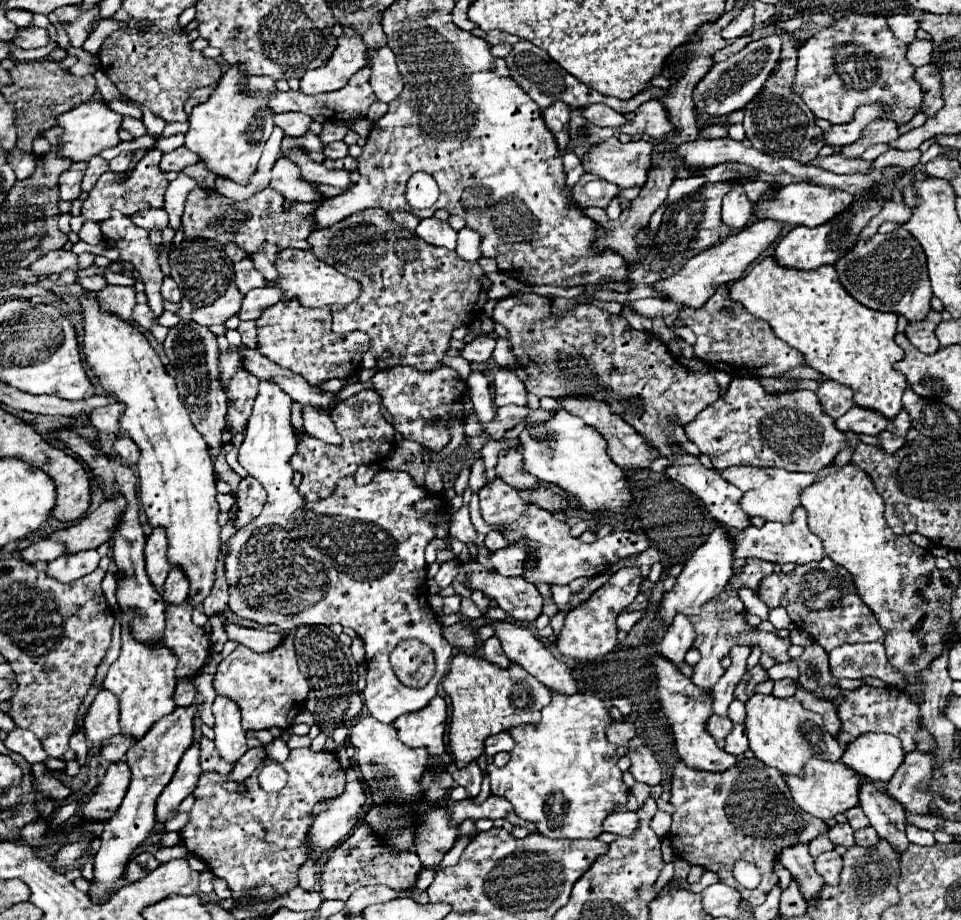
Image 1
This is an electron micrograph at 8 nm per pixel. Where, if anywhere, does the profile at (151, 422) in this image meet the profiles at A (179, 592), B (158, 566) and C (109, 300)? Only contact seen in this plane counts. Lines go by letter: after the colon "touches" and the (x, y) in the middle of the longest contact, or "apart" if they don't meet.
A: touches (185, 576)
B: touches (167, 542)
C: touches (110, 312)

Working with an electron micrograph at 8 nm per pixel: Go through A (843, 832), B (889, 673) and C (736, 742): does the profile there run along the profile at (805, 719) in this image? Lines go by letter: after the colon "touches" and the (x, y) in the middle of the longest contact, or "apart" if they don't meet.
A: apart
B: apart
C: touches (746, 735)

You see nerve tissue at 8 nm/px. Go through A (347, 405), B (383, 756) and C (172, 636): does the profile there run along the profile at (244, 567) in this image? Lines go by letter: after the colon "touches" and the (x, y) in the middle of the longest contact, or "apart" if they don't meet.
A: touches (336, 486)
B: touches (380, 721)
C: apart

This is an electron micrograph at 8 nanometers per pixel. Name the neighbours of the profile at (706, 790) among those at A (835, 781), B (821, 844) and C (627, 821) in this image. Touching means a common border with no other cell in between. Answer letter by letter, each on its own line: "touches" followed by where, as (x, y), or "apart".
A: touches (798, 805)
B: touches (817, 836)
C: apart

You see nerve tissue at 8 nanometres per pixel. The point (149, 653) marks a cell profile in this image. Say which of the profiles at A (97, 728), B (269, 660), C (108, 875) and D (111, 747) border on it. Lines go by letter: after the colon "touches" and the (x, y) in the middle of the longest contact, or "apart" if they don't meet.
A: touches (118, 705)
B: apart
C: touches (157, 721)
D: touches (128, 736)

